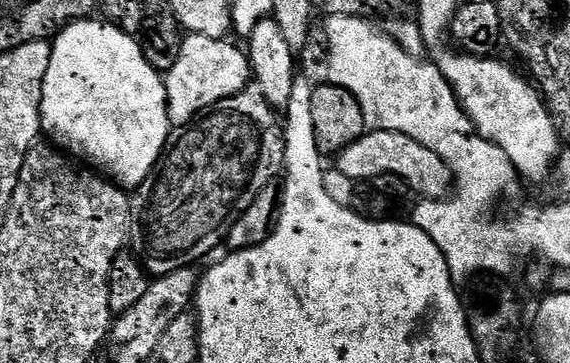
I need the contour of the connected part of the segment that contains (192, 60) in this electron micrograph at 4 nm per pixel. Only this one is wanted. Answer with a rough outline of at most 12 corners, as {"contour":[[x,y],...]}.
{"contour":[[187,34],[165,72],[168,117],[190,123],[251,82],[247,52]]}

